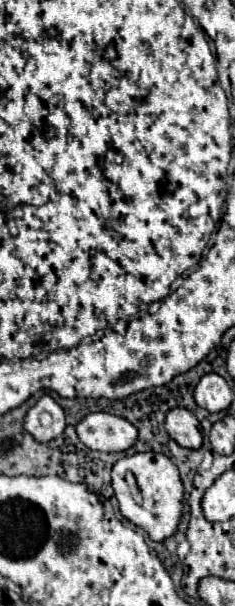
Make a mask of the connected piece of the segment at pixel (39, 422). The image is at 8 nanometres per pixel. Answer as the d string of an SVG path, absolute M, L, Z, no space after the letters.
M43 395L25 415L25 429L41 443L47 443L55 437L59 437L65 427L65 413L59 403L55 403L53 397Z

